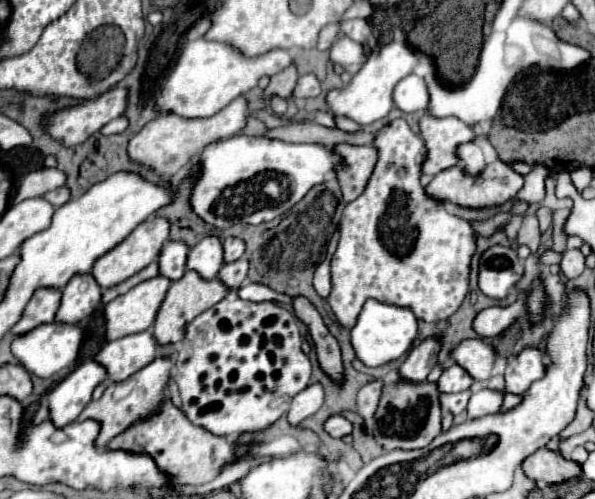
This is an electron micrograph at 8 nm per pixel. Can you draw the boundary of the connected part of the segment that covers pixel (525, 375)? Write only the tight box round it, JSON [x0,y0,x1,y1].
[504,348,544,394]

